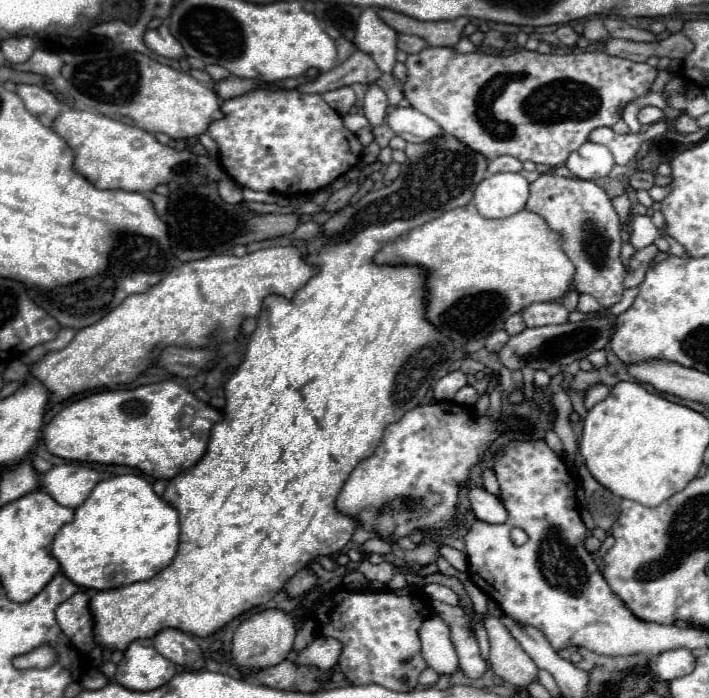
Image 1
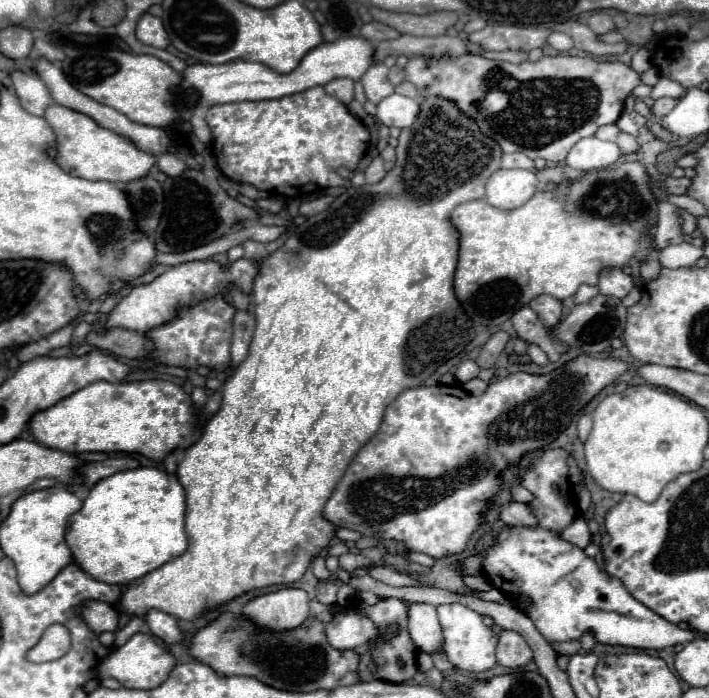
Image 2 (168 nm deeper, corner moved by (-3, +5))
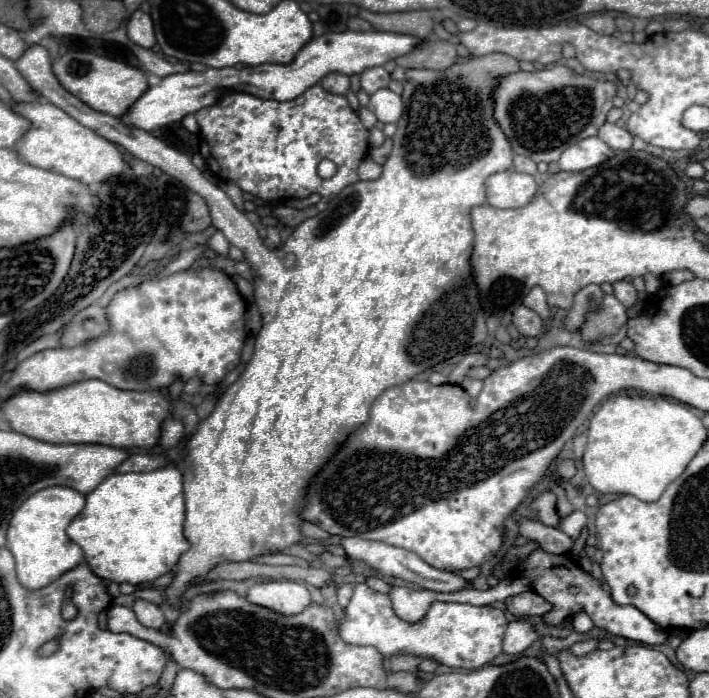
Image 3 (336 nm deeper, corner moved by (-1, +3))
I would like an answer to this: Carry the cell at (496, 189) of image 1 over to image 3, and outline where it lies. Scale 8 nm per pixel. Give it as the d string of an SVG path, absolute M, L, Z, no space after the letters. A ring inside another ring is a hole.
M516 170L498 172L486 180L488 204L494 208L522 208L534 198L536 190L534 176Z

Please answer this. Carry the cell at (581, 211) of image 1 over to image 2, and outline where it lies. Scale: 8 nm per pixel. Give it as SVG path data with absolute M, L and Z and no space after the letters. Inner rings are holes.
M604 270L600 274L598 288L600 288L600 294L604 294L604 296L624 298L634 288L634 282L622 270Z

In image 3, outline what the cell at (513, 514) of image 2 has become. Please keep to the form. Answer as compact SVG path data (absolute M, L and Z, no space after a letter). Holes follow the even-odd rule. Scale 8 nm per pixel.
M522 518L518 522L518 532L522 536L526 536L528 540L538 542L546 552L550 554L566 554L572 550L574 540L564 534L560 528L552 528L542 524L540 520L530 520L530 518Z

